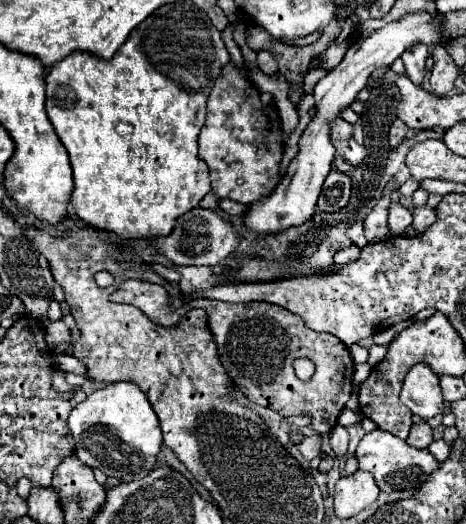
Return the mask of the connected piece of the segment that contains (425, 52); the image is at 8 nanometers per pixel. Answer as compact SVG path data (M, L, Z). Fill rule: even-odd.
M417 44L411 50L407 50L401 58L405 64L405 74L413 84L421 84L425 78L425 60L429 56L429 48L425 44Z

